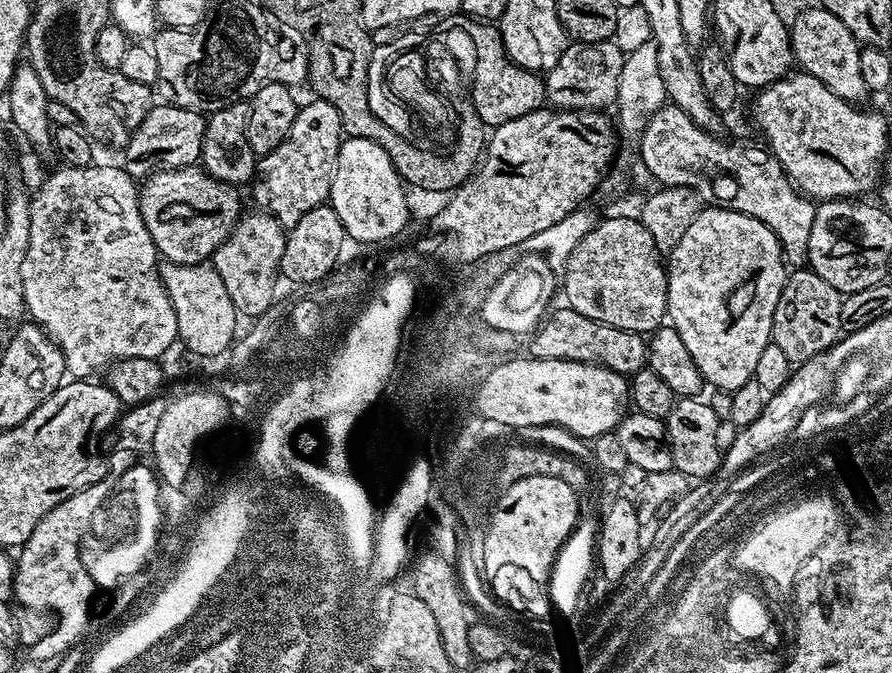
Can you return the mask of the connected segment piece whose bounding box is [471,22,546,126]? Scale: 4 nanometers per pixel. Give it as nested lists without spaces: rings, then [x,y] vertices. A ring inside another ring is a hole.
[[[474,22],[471,33],[478,39],[479,77],[474,90],[475,101],[472,104],[475,115],[485,125],[505,124],[514,118],[522,118],[522,114],[530,114],[535,108],[545,103],[545,81],[539,75],[509,60],[504,43],[500,37],[499,27],[488,22]]]

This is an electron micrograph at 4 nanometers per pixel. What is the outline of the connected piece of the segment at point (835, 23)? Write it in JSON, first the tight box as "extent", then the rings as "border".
{"extent":[790,6,870,102],"border":[[[813,6],[805,12],[797,14],[793,20],[790,20],[790,39],[792,42],[792,53],[797,65],[809,76],[818,78],[818,82],[825,84],[830,90],[834,90],[834,94],[838,94],[838,98],[850,100],[853,102],[864,102],[869,99],[870,93],[866,86],[866,81],[862,78],[862,69],[860,64],[860,49],[862,47],[859,40],[854,38],[854,34],[850,34],[850,30],[846,30],[846,26],[842,26],[842,22],[838,18],[834,18],[834,14],[830,14],[826,9]]]}

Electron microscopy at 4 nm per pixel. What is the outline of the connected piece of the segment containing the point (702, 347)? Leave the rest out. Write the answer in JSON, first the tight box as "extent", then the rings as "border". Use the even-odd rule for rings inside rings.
{"extent":[666,206,786,392],"border":[[[715,206],[705,207],[690,222],[682,242],[666,260],[668,269],[668,314],[671,327],[678,330],[686,350],[713,389],[736,392],[756,375],[758,357],[772,338],[772,315],[786,279],[786,257],[780,239],[758,218]]]}

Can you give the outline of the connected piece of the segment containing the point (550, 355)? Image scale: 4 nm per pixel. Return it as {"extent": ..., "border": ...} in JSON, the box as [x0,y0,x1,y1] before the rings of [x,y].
{"extent":[532,306,648,374],"border":[[[561,306],[544,325],[535,329],[532,340],[533,357],[542,360],[573,360],[587,364],[601,364],[615,372],[635,374],[648,363],[648,340],[641,333],[618,330],[609,324],[586,318],[567,306]]]}

